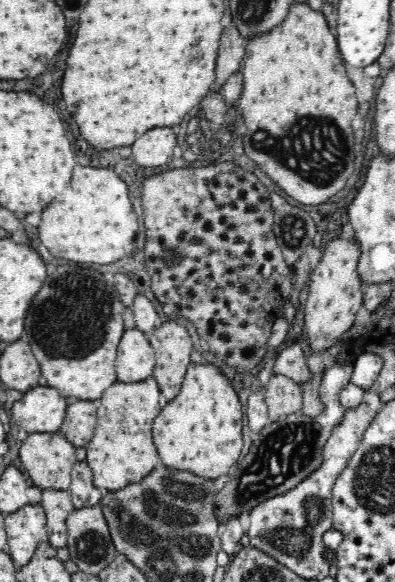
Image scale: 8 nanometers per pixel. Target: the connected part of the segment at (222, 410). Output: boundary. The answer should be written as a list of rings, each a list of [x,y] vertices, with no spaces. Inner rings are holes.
[[[205,360],[200,363],[190,362],[182,383],[182,390],[174,400],[164,403],[158,416],[154,418],[151,430],[153,443],[156,445],[160,464],[176,472],[188,472],[196,477],[216,481],[229,474],[231,466],[237,464],[242,450],[242,404],[238,394],[226,375],[213,364]]]

